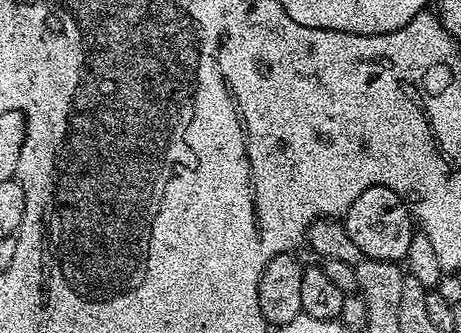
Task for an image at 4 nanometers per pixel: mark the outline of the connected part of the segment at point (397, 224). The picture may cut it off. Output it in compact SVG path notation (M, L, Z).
M369 186L369 190L357 194L357 202L349 206L341 223L349 238L353 238L357 250L361 250L366 259L384 260L394 264L406 261L409 242L413 242L417 231L407 203L393 190L389 190L389 186Z

